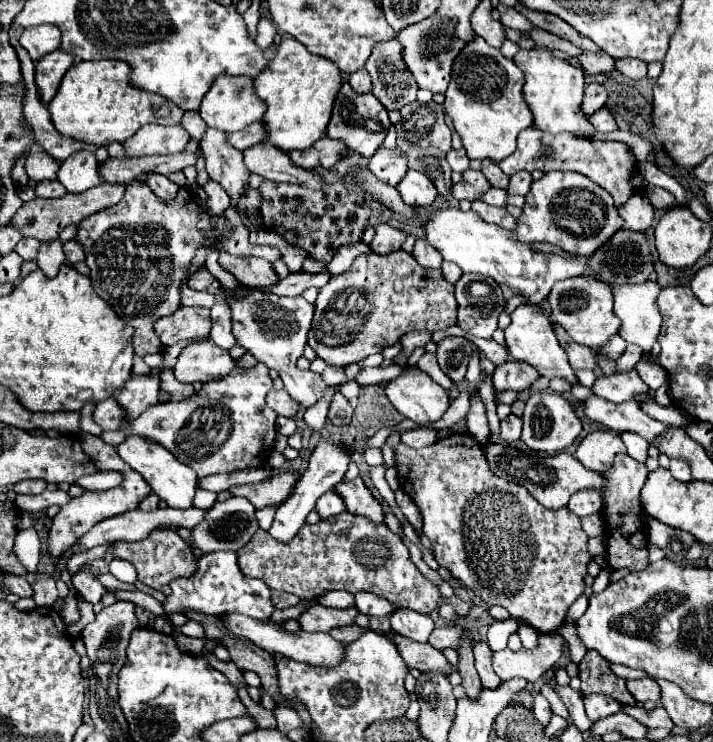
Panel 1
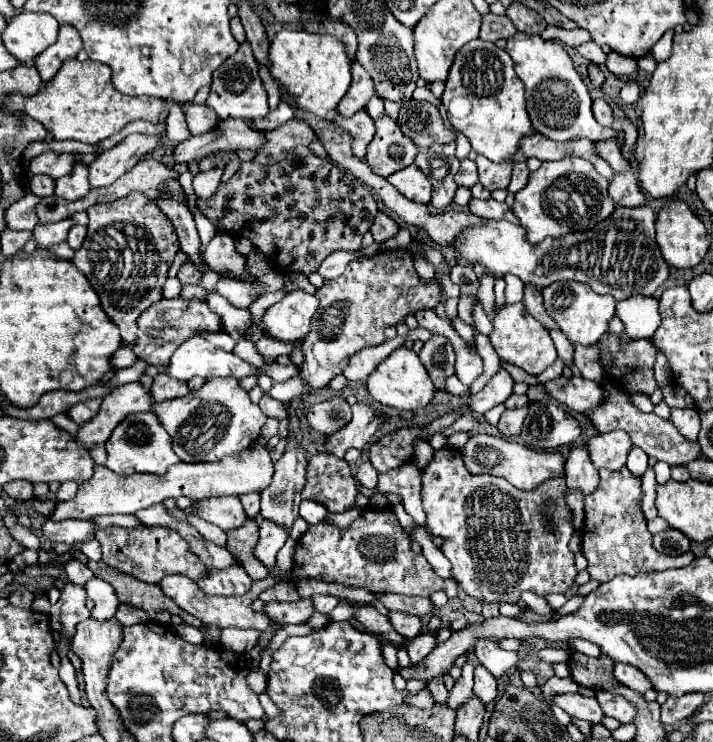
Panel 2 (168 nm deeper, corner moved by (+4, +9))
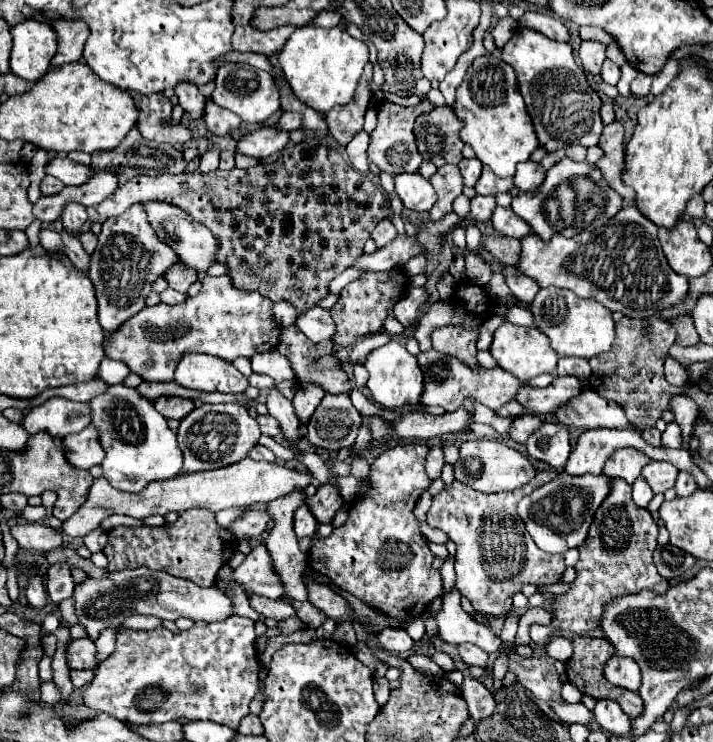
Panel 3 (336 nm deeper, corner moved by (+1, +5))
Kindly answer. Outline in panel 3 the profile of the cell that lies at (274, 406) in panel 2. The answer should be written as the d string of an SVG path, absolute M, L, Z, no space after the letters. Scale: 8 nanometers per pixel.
M269 414L267 416L257 416L257 422L259 422L259 430L265 434L265 436L279 436L281 434L281 426L279 422L275 422L275 418L271 418Z

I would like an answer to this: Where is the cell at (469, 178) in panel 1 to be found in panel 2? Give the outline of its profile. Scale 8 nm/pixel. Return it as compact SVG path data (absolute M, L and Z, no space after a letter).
M462 160L460 170L458 170L458 174L454 176L454 180L456 180L458 186L466 186L466 188L478 184L478 170L476 170L476 162L472 162L472 160Z

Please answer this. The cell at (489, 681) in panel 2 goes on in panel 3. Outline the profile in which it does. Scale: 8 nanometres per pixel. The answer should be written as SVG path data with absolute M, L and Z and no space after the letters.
M465 678L463 682L465 682L465 684L461 684L461 690L465 688L463 698L465 698L467 704L469 704L469 716L471 716L475 722L491 716L493 710L495 710L495 706L497 706L491 690L485 688L481 680L475 680L475 678Z

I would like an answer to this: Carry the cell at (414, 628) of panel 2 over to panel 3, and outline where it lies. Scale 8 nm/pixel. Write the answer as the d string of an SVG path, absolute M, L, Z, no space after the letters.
M385 628L379 636L377 636L379 644L383 650L387 652L397 652L397 654L403 654L403 652L409 652L413 648L413 640L411 636L405 632L405 630L399 630L399 628Z

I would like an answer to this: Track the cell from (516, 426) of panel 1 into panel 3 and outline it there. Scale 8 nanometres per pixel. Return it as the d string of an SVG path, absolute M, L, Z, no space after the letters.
M521 414L521 416L517 416L517 418L513 420L513 426L511 426L511 430L509 430L509 436L511 436L515 442L525 444L527 438L529 438L535 430L539 430L541 424L543 424L543 422L541 422L541 416L537 416L537 414Z

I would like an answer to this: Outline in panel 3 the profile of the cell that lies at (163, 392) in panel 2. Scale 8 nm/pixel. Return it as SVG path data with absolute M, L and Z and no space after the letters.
M159 396L155 400L155 408L165 416L165 418L175 418L175 420L183 420L195 406L191 400L187 398L179 398L179 396Z

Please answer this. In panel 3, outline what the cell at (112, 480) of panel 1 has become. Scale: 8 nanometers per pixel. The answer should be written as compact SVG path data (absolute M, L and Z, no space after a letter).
M27 506L19 516L27 522L39 522L45 518L45 508L43 506Z

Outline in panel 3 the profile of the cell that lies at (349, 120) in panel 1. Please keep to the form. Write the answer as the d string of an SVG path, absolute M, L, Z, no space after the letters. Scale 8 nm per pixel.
M359 132L345 148L353 168L359 170L361 174L367 174L371 170L369 168L369 158L367 158L367 146L369 146L369 134L367 132Z

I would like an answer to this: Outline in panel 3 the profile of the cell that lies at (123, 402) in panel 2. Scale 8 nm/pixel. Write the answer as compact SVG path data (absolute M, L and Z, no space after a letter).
M87 426L79 434L69 434L63 438L63 454L67 462L79 470L89 470L91 466L101 464L105 458L93 426Z

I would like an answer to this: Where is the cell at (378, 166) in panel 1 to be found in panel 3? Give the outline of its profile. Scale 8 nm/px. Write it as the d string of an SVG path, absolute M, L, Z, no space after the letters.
M421 100L417 106L399 106L393 102L383 102L377 108L377 128L371 132L371 144L369 144L369 160L383 172L389 172L391 176L401 172L417 172L423 158L417 150L415 136L413 136L413 124L415 118L435 110L435 104L429 100Z

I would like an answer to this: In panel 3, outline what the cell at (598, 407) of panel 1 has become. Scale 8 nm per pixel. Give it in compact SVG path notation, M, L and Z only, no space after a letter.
M553 376L553 384L547 388L533 388L523 384L515 400L533 414L551 414L557 406L563 406L569 398L579 394L579 380L573 376Z

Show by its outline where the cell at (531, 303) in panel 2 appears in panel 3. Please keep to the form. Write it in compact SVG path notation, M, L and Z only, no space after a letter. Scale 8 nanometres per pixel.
M505 266L501 270L501 274L505 276L507 286L511 288L513 296L519 300L525 300L527 304L531 304L531 298L535 298L535 294L539 292L539 286L533 278L527 278L525 274L521 274L517 268L513 266Z

